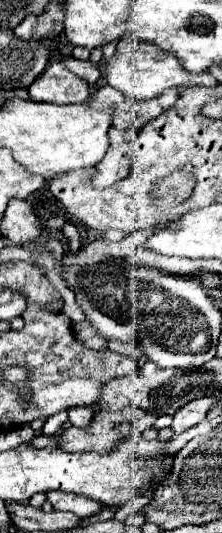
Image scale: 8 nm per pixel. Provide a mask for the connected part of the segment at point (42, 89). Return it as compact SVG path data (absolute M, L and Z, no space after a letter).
M55 60L29 86L29 96L37 102L83 104L89 98L89 84L73 72L67 72L67 68Z

